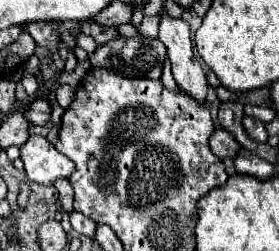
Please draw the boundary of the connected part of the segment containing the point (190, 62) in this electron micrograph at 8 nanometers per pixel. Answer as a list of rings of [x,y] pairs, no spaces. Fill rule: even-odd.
[[[161,18],[159,38],[167,46],[171,70],[177,86],[197,102],[207,98],[207,78],[201,64],[195,58],[193,44],[189,38],[189,24],[181,18]]]

